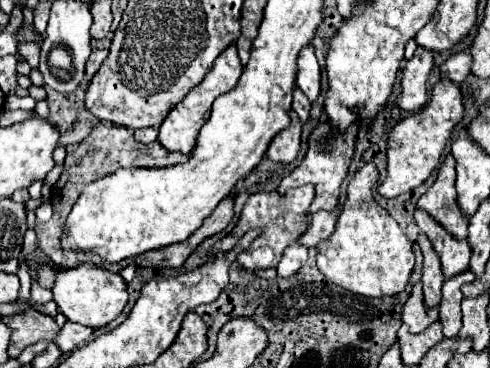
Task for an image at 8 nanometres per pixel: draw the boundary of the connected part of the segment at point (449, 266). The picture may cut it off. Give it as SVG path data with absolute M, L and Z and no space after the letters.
M421 208L415 210L415 220L419 230L427 234L435 252L439 254L445 278L465 272L467 260L471 258L471 246L467 240L455 240L455 236L451 236L445 228L439 228L439 224L435 224L435 220L431 220L431 216L427 216L427 212Z

